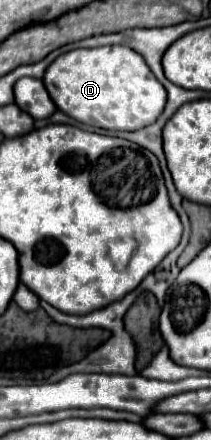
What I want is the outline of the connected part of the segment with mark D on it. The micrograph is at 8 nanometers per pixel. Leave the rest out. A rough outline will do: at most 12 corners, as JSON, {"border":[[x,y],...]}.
{"border":[[126,45],[72,49],[42,81],[60,111],[142,129],[166,105]]}

